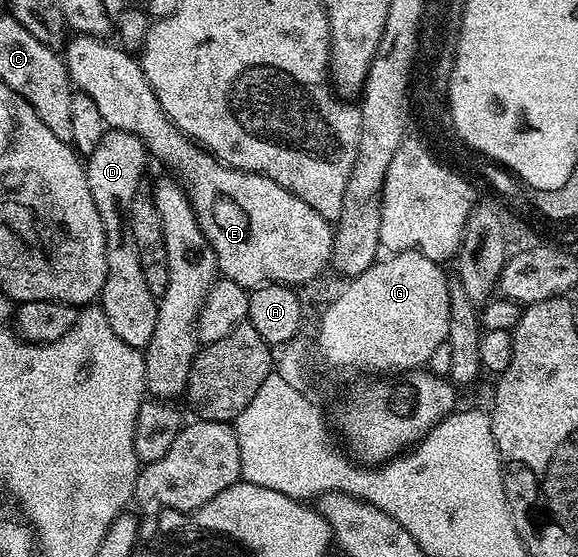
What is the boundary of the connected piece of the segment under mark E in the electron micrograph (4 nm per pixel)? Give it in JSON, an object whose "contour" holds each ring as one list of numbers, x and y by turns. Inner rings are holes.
{"contour":[[74,35,65,42,64,60,66,62,66,70,70,76,70,84,75,90,84,95,88,95,88,99,92,99,92,103,96,103,96,107,100,110,100,115,104,119,107,127,119,129,120,131,128,131,132,135,136,135,146,145,146,152,151,158,154,157,158,161,163,161,167,165,169,172,173,174,182,190,186,192,186,197,190,200,190,206,194,208,196,219,200,223,200,227,204,231,204,235,208,239,208,243,212,247,212,251,218,260,218,272,225,280,232,283,240,283,240,287,244,287,247,291,253,291,259,285,288,285,291,287,303,287,309,281,314,281,321,275,325,269,331,264,334,255,334,231,335,226,331,222,324,219,324,215,320,215,320,211,314,211,312,207,308,207,308,203,304,203,304,199,300,199,296,195,292,195,292,191,288,191,284,187,280,187,280,183,276,183,272,179,268,179,263,173,249,173,243,169,233,169,230,165,218,160,213,153,202,148,197,141,193,141,191,137,187,137,185,133,181,133,174,124,168,119,168,115,160,107,160,103,156,99,156,95,152,91,152,87,148,83,148,79,144,75,142,66,137,56,131,55,119,47,117,44,109,45,109,40,101,37,88,37,85,35]]}

